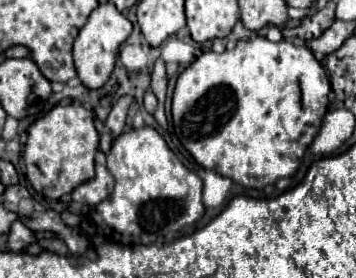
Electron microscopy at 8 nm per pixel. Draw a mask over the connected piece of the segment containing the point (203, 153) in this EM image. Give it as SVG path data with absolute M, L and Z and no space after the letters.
M254 37L238 41L234 49L224 53L206 51L180 73L172 97L174 131L202 167L214 169L244 187L262 189L298 169L304 151L320 131L322 117L328 111L328 95L328 75L306 45L296 47L286 39L272 43L266 37Z

